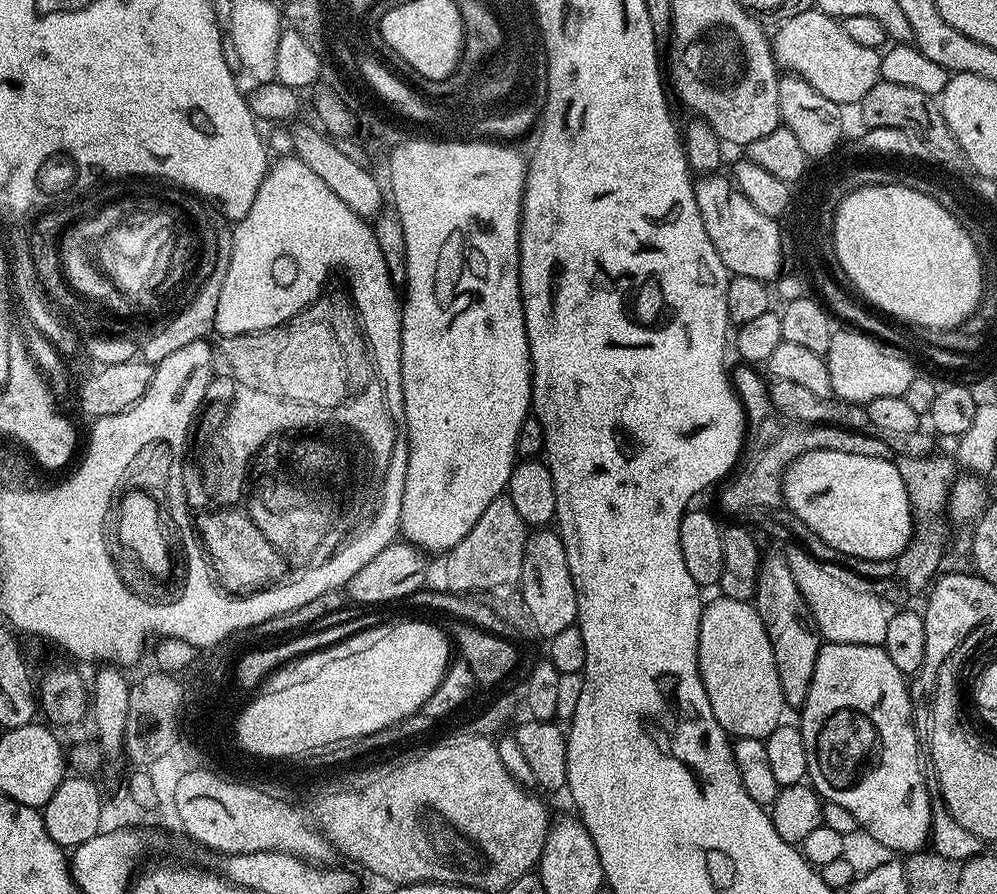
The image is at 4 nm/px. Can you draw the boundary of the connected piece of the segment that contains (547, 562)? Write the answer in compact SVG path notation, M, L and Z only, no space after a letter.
M545 526L529 531L526 550L522 554L522 574L518 585L524 608L532 624L544 638L573 627L578 614L578 598L570 574L570 562L566 562L566 546L562 546L560 533Z

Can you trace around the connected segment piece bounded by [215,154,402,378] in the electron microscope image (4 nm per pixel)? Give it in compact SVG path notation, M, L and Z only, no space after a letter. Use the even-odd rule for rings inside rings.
M288 154L285 160L280 160L277 164L275 161L269 167L268 173L264 175L262 186L258 188L258 194L254 198L254 206L250 206L250 214L243 216L232 228L231 242L232 253L226 270L226 278L222 282L222 290L218 298L218 314L216 315L215 331L220 332L221 337L241 336L247 332L266 332L269 328L276 328L285 321L293 320L299 312L305 311L317 303L316 292L323 290L324 275L331 268L348 268L348 288L350 291L356 292L354 311L360 321L362 335L372 363L376 365L376 371L385 377L399 377L402 366L402 296L398 291L398 286L392 281L392 275L386 266L386 258L382 258L382 250L378 250L378 238L374 238L372 224L365 217L354 214L354 210L350 210L350 206L346 206L346 202L342 202L342 198L338 198L338 194L334 194L334 190L330 190L330 186L326 186L326 182L322 182L322 178L318 178L318 174L314 174L314 170L310 170L310 166L306 166L304 160L297 160L295 155Z

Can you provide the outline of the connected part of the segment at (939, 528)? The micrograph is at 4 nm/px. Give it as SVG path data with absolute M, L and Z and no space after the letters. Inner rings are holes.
M899 456L895 457L894 463L906 486L917 524L913 529L911 542L894 562L894 574L908 591L923 593L937 577L944 556L946 526L936 516L944 514L947 509L948 495L958 470L950 456Z

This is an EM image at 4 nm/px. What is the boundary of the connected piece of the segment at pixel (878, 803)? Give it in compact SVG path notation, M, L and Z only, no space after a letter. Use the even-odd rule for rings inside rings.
M821 643L818 650L818 658L814 662L814 676L810 678L810 692L806 694L804 707L799 709L798 727L802 734L802 742L806 742L806 762L808 763L807 779L813 788L820 793L821 797L827 802L838 802L850 814L854 814L857 825L861 829L868 831L868 836L872 840L877 840L884 848L889 848L889 853L903 854L917 853L929 843L932 834L932 805L933 797L928 797L928 784L924 781L924 768L920 765L920 748L922 752L922 740L916 737L916 724L912 721L912 707L914 701L910 691L909 681L905 673L890 662L890 654L878 645L850 645Z

